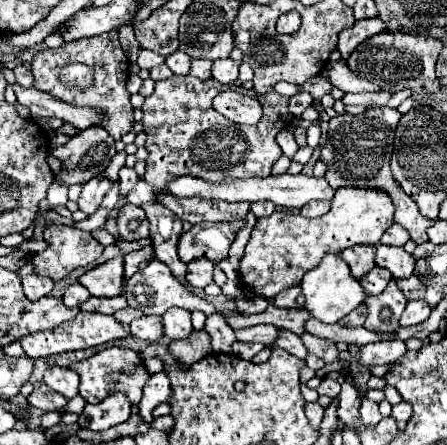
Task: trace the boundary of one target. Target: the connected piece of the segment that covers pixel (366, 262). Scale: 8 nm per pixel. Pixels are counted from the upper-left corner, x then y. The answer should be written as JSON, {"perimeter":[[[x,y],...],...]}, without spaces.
{"perimeter":[[[357,245],[353,249],[345,249],[341,253],[341,259],[349,265],[351,275],[361,281],[375,265],[373,265],[373,253],[375,247],[367,247],[367,245]]]}

